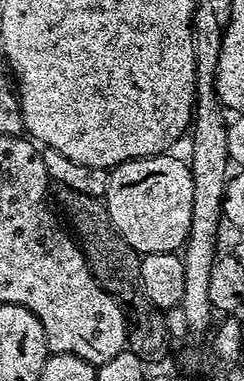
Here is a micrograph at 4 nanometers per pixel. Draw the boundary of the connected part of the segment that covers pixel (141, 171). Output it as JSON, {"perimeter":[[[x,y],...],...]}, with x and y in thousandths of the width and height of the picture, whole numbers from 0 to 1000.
{"perimeter":[[[713,402],[611,407],[586,417],[508,423],[488,438],[463,441],[447,462],[426,541],[434,567],[480,601],[488,622],[525,633],[525,643],[541,643],[541,654],[578,672],[693,659],[742,661],[787,575],[787,454],[775,425],[758,415],[725,417]]]}

